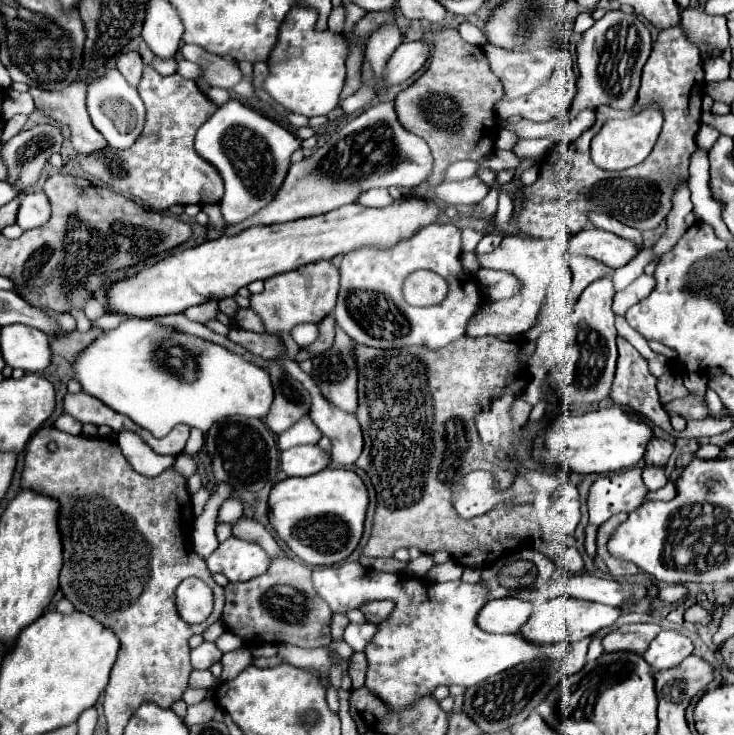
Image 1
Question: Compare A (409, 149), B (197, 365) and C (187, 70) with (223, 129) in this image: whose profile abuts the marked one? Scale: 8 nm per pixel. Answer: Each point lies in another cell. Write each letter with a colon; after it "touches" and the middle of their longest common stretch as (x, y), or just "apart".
A: touches (263, 205)
B: apart
C: apart

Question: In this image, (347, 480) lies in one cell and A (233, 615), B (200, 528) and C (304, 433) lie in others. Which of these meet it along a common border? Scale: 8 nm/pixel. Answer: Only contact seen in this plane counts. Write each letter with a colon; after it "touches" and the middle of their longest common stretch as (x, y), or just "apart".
A: touches (302, 562)
B: apart
C: apart

